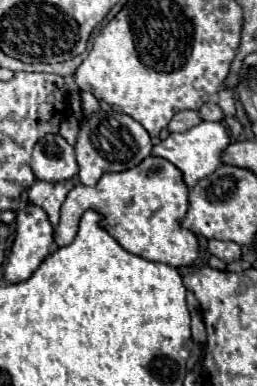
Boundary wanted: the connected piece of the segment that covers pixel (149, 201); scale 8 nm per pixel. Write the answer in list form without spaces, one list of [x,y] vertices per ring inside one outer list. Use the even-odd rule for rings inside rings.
[[[147,156],[131,170],[103,174],[95,186],[75,184],[61,206],[61,220],[55,228],[55,244],[59,248],[69,246],[77,236],[83,212],[95,210],[101,214],[101,228],[105,228],[127,252],[175,268],[189,266],[199,254],[199,244],[193,232],[181,228],[181,220],[185,218],[189,206],[187,196],[189,188],[183,184],[179,170],[163,158]]]

